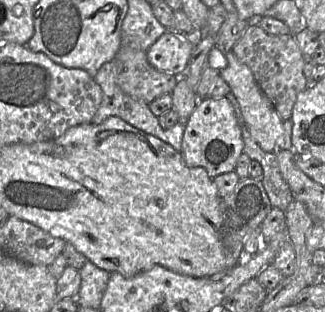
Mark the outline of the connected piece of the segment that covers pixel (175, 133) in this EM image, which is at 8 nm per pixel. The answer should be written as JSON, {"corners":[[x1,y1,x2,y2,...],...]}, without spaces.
{"corners":[[114,59,101,66,94,76,94,80,101,87,103,97,91,124,98,125,109,117,119,117,131,126,157,137,158,139,171,145,176,151,181,152,182,138,186,123,178,121,169,129,161,128,158,122,158,117,151,112,147,103,129,96,119,87,117,83,116,65]]}

